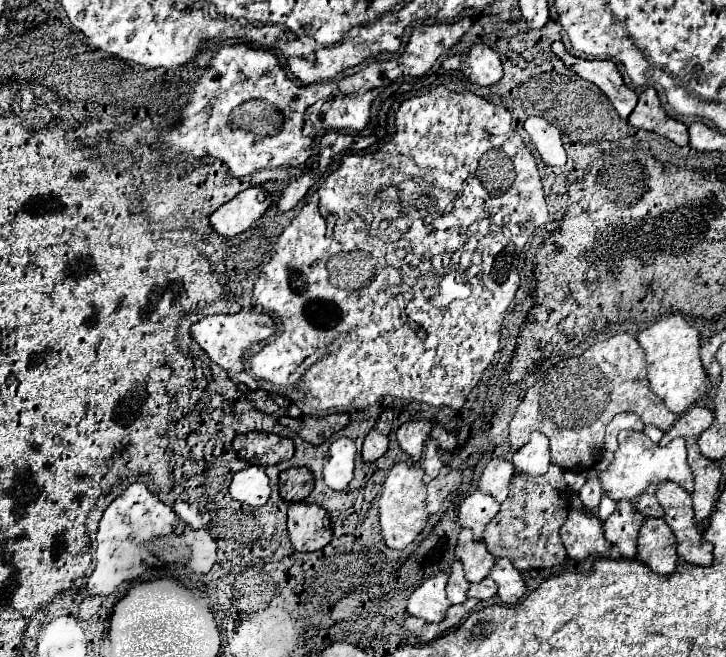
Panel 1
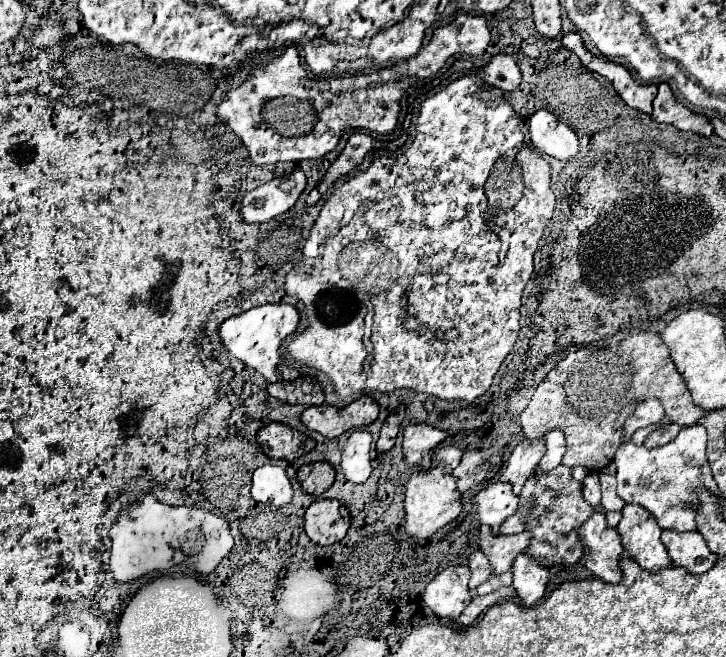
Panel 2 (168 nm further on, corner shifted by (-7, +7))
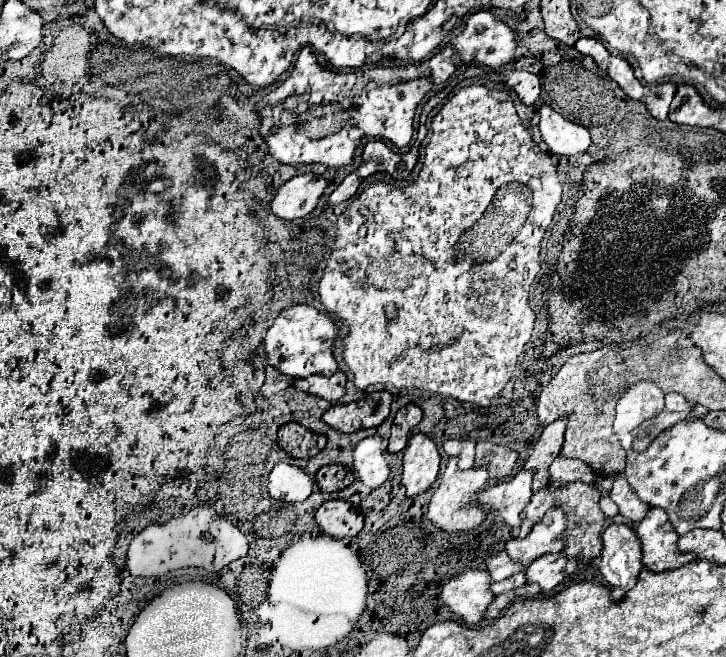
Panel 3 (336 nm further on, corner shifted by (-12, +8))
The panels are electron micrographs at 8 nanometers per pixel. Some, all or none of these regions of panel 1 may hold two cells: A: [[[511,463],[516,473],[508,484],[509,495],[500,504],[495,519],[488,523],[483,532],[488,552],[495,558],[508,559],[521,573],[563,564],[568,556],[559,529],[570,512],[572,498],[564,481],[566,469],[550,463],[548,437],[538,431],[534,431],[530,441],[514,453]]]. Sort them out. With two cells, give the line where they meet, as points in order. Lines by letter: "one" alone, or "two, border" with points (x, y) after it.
A: two, border (550, 463), (548, 468), (538, 475), (528, 472), (516, 472)

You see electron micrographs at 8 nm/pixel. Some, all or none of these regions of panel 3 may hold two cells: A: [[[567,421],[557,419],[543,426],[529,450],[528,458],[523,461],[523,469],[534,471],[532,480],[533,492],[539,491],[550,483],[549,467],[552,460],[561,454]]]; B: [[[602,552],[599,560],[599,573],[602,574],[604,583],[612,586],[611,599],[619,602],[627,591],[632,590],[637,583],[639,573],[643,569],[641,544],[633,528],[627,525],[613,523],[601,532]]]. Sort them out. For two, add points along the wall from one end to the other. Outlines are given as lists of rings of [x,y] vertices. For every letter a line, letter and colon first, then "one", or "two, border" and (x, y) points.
A: one
B: one

